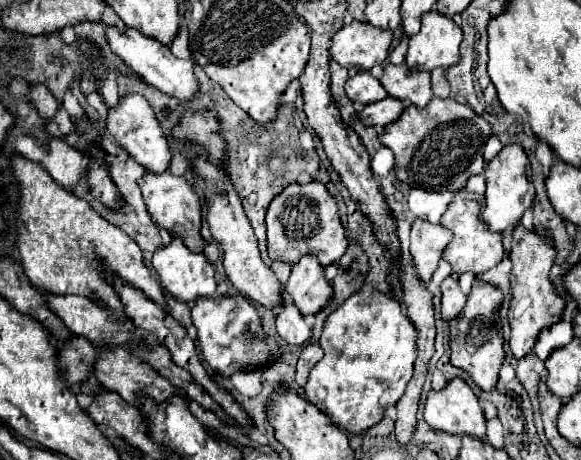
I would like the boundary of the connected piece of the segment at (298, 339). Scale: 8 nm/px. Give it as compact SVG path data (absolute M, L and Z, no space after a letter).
M282 300L276 312L276 328L280 338L284 338L288 344L302 346L310 340L312 328L304 322L304 316L296 308L292 300Z

